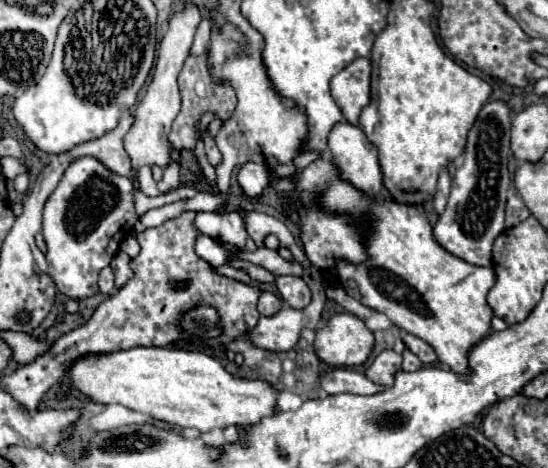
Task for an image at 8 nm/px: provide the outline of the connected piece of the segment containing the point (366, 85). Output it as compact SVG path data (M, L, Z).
M356 59L330 79L330 93L346 121L358 125L360 111L370 99L370 59Z

